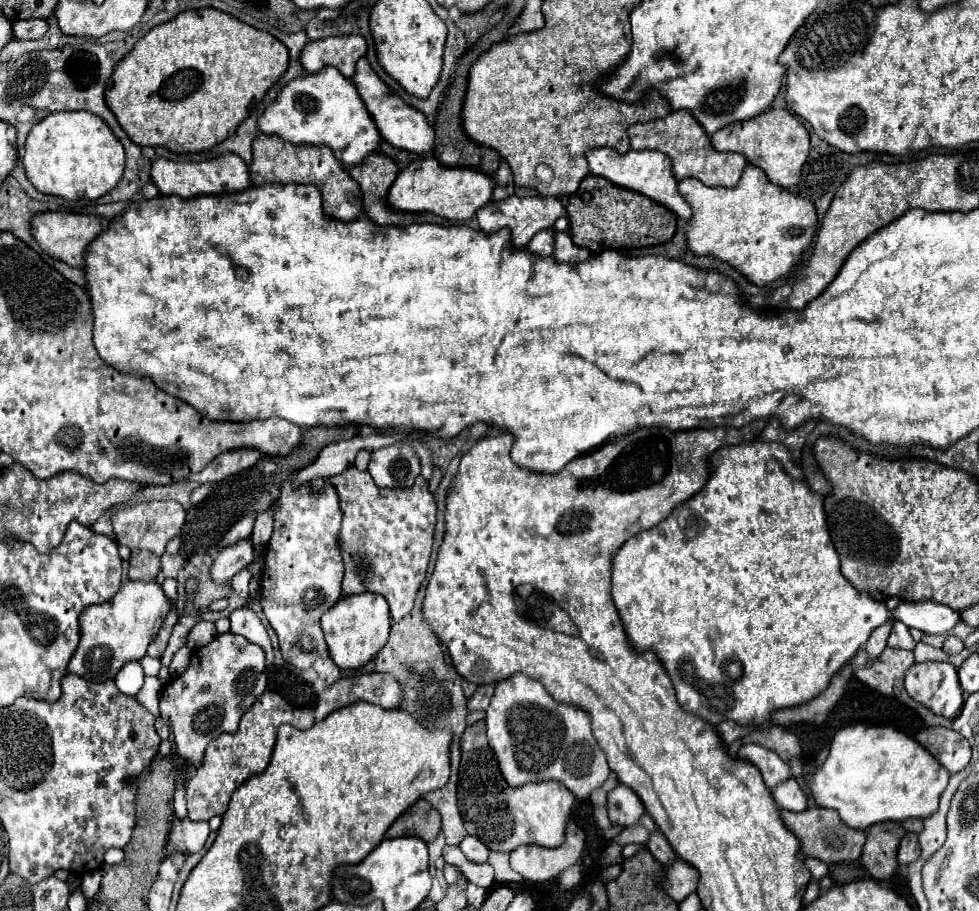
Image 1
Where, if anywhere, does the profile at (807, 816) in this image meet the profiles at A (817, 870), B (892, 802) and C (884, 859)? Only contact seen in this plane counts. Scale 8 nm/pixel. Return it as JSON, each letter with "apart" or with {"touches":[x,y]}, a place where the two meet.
{"A":{"touches":[818,859]},"B":{"touches":[840,818]},"C":{"touches":[863,846]}}

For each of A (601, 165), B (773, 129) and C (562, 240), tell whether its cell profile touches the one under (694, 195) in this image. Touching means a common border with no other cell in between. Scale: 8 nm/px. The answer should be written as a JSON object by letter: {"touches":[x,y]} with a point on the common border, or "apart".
{"A":{"touches":[685,200]},"B":{"touches":[766,175]},"C":"apart"}

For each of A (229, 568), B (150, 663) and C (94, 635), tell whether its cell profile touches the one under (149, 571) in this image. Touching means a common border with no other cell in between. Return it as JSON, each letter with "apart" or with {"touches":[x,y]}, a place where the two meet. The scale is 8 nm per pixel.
{"A":"apart","B":"apart","C":{"touches":[142,581]}}

